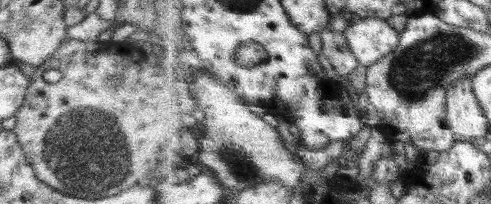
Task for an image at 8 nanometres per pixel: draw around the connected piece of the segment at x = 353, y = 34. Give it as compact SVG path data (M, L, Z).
M382 17L356 19L343 33L362 65L371 66L401 45L401 35Z

